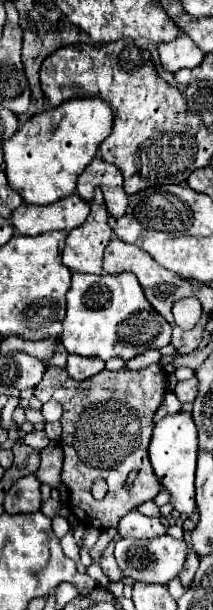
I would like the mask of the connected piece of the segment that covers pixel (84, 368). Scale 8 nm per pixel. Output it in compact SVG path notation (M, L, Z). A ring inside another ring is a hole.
M68 355L66 371L76 381L84 381L84 379L100 373L102 369L104 369L104 361L100 361L98 357L76 357L76 355Z

